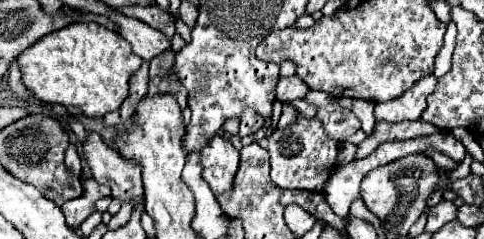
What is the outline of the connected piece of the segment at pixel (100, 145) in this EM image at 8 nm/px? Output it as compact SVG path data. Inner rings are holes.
M87 131L87 139L83 141L83 157L91 167L93 179L101 185L111 187L113 197L119 197L121 201L127 201L127 199L137 201L143 195L143 181L141 181L143 169L139 169L139 163L135 159L123 159L123 155L119 155L119 151L109 147L99 133Z

